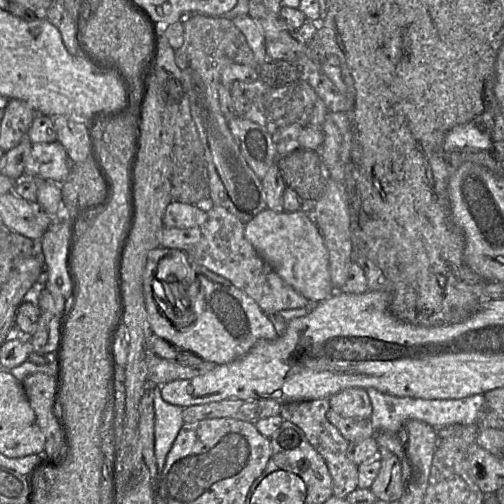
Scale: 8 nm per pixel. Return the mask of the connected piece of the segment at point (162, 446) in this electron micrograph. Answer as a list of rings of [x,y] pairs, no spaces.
[[[155,386],[153,389],[153,401],[155,411],[154,453],[158,471],[161,472],[167,454],[185,422],[182,416],[183,408],[167,403],[162,398],[160,386]]]

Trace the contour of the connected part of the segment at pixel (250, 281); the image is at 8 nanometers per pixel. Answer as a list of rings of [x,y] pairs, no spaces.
[[[201,205],[207,206],[207,215],[208,218],[206,222],[200,226],[187,228],[187,229],[178,229],[178,228],[170,228],[170,227],[163,227],[160,235],[160,246],[169,248],[169,249],[176,249],[185,252],[187,257],[192,258],[195,262],[200,264],[201,266],[206,267],[210,271],[224,277],[225,279],[229,280],[235,287],[239,288],[240,290],[244,291],[248,296],[250,296],[266,313],[268,316],[272,313],[285,310],[285,309],[295,309],[295,308],[302,308],[308,305],[308,300],[299,292],[297,292],[292,286],[286,283],[277,273],[276,271],[257,253],[251,243],[245,237],[245,224],[243,224],[235,215],[230,213],[226,208],[221,206],[215,205]]]

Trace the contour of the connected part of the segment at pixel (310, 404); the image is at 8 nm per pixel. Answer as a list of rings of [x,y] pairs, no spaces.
[[[328,398],[301,400],[283,403],[280,415],[295,425],[305,434],[312,446],[324,458],[333,478],[333,495],[345,499],[352,491],[358,488],[359,469],[357,464],[347,457],[347,441],[340,431],[327,419],[330,410]]]

